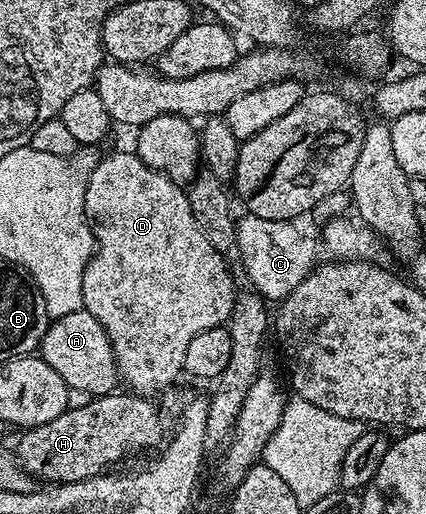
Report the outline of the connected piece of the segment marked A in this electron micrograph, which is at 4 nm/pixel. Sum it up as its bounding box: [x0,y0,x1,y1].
[38,310,120,398]

